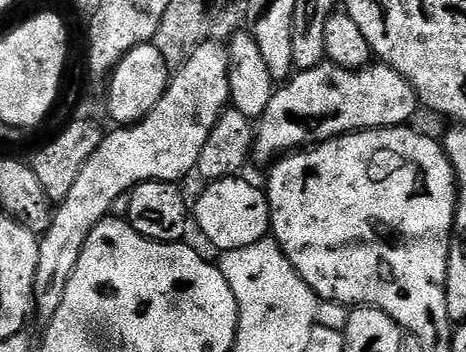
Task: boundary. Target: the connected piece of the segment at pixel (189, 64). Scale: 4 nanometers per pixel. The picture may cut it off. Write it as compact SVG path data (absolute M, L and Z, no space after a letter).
M207 40L184 63L177 65L170 85L164 90L164 98L156 102L156 110L136 124L118 126L113 129L115 132L107 131L103 135L92 158L84 162L84 170L80 170L72 190L53 209L50 226L38 241L34 283L37 319L48 322L56 310L60 310L64 290L68 290L68 278L72 278L72 270L76 270L76 262L80 262L84 242L88 242L88 234L92 234L96 225L110 216L110 207L116 198L127 195L137 184L149 180L178 182L181 176L197 169L212 126L230 104L230 53L225 43L217 44L216 40Z

